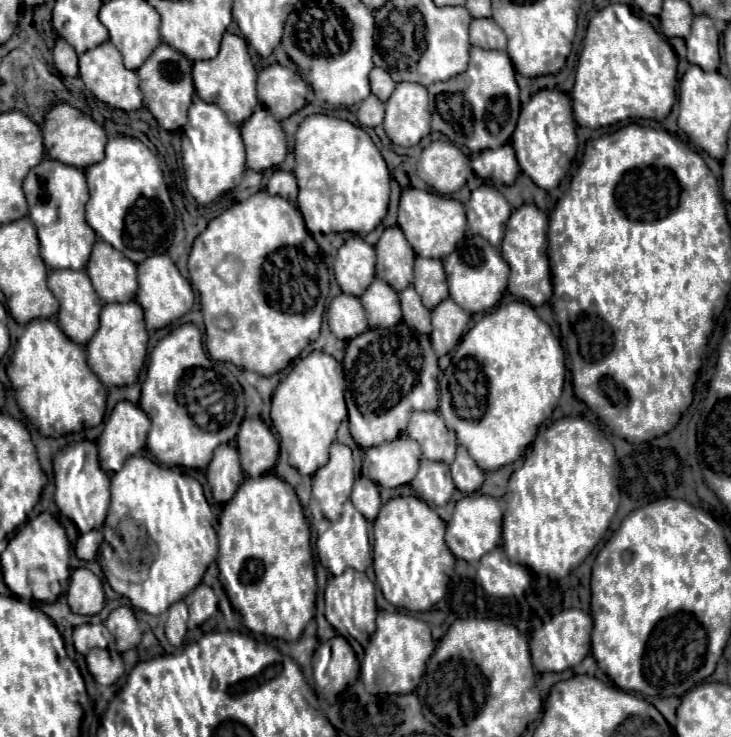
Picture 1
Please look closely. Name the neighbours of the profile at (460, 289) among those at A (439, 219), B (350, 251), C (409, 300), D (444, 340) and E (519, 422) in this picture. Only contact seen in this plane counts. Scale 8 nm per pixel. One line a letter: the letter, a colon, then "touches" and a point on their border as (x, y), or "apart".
A: touches (455, 245)
B: apart
C: apart
D: touches (460, 306)
E: touches (490, 309)

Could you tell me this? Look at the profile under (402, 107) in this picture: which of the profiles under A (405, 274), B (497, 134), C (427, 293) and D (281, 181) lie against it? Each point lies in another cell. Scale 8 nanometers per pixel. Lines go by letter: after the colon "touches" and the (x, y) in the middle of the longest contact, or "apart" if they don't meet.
A: apart
B: touches (428, 109)
C: apart
D: apart

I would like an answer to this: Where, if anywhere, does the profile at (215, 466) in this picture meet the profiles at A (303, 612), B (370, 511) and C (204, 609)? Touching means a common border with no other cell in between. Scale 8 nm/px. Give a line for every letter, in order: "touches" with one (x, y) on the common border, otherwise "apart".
A: touches (233, 493)
B: apart
C: apart

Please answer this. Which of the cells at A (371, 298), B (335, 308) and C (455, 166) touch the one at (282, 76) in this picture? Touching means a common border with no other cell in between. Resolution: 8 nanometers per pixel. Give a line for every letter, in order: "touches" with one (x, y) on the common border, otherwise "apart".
A: apart
B: apart
C: apart

